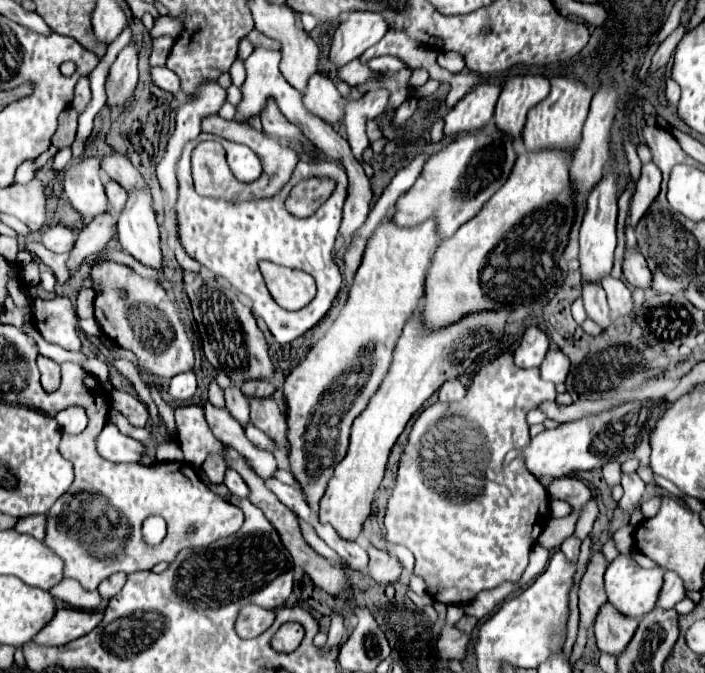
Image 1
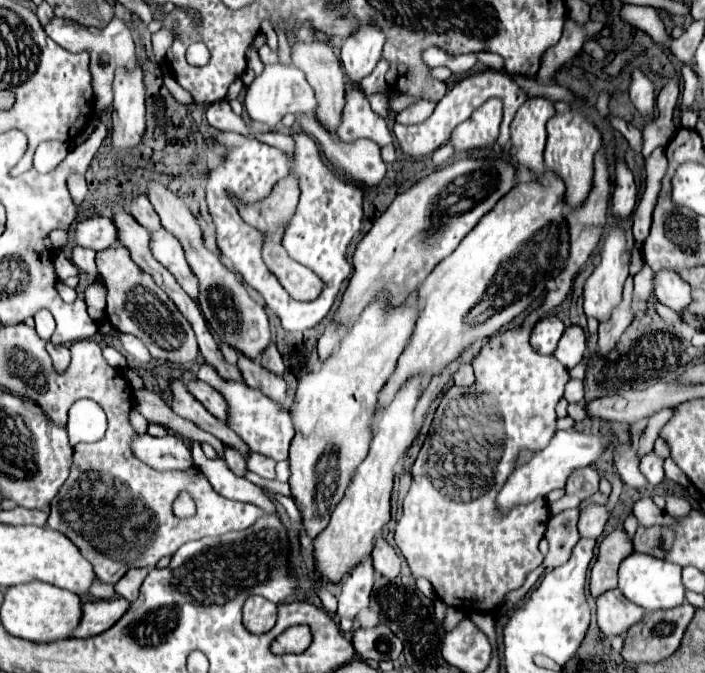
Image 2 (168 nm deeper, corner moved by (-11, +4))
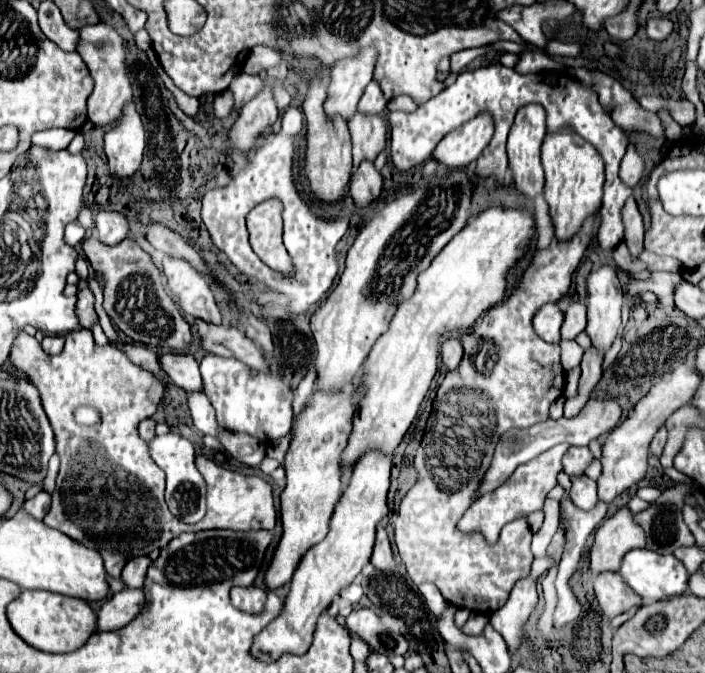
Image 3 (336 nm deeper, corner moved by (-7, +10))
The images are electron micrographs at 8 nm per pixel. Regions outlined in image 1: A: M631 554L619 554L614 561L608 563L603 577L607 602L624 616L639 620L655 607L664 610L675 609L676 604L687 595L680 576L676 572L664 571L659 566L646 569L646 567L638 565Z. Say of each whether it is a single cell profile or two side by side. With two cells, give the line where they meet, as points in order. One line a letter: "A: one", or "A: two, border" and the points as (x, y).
A: two, border (665, 571), (662, 577), (662, 585), (655, 601), (656, 606)

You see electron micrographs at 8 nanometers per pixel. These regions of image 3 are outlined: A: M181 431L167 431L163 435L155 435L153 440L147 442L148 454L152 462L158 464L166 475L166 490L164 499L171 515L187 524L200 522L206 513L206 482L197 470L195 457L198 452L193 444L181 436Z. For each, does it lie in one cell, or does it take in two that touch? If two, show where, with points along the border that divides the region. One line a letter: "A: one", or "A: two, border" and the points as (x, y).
A: one

